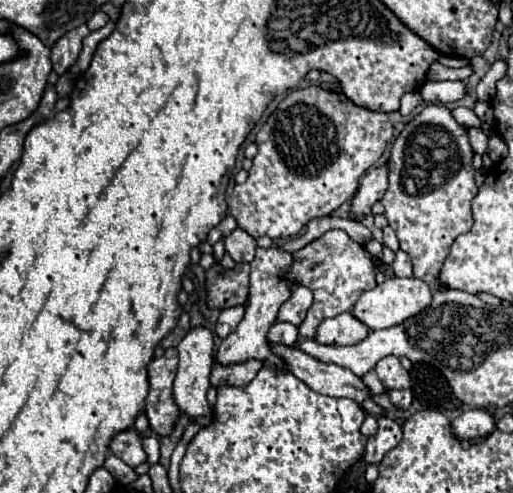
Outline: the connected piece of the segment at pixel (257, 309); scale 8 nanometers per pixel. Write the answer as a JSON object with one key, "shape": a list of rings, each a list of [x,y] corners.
{"shape":[[[257,249],[255,259],[251,261],[251,291],[249,291],[249,301],[247,301],[247,311],[243,321],[237,325],[237,329],[233,333],[229,333],[223,343],[219,345],[217,351],[217,361],[223,365],[231,365],[231,363],[243,363],[247,359],[259,359],[265,361],[269,359],[271,363],[275,363],[279,369],[287,369],[279,357],[275,357],[269,347],[267,347],[267,331],[269,327],[277,321],[277,313],[281,309],[281,305],[291,297],[295,281],[291,281],[289,271],[291,265],[295,261],[295,255],[285,251],[285,249]]]}

